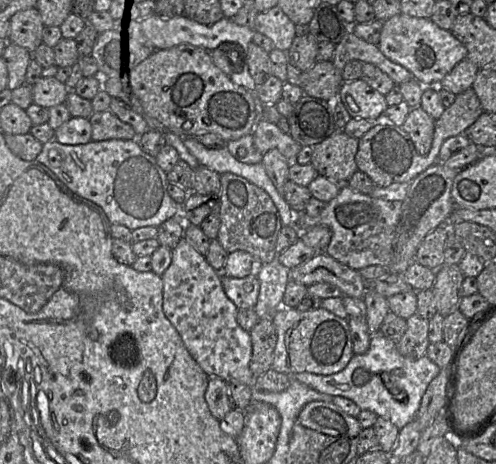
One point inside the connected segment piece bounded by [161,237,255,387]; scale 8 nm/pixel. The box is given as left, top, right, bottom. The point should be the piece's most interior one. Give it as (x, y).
(194, 301)

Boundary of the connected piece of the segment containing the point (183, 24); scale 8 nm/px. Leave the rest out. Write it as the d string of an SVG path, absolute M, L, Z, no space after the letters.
M155 14L148 19L142 19L142 21L146 35L155 50L169 49L180 44L190 44L210 52L218 48L223 43L236 44L237 46L234 46L235 53L234 57L232 58L233 61L231 61L230 64L235 70L229 77L235 84L255 93L257 85L246 68L247 48L248 45L253 42L252 38L255 31L254 29L240 26L232 19L225 17L213 25L199 24L198 22L189 19L184 15L165 18Z

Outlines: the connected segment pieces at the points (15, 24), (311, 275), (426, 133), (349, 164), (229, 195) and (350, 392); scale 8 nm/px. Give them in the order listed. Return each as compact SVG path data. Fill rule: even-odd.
M35 7L19 11L8 20L10 23L8 43L16 44L30 52L42 43L45 25Z
M325 252L317 253L310 260L289 270L291 280L306 287L315 283L328 283L340 289L343 296L361 299L367 289L366 281L348 266Z
M421 107L412 108L401 128L408 134L420 155L426 155L432 145L435 120Z
M338 131L312 147L311 165L318 175L336 183L346 184L358 170L355 156L358 139Z
M232 174L220 175L220 227L217 240L225 251L241 250L252 254L262 264L270 263L278 254L276 241L283 227L279 212L270 196L247 179Z
M376 333L371 338L368 351L354 355L342 371L331 375L303 372L293 374L291 378L320 393L348 398L361 410L371 411L401 430L415 419L428 385L440 370L426 355L417 360L404 357L399 353L395 342Z

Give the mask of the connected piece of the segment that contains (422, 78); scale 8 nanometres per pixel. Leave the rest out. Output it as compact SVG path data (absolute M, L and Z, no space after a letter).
M397 14L383 22L377 45L389 60L406 68L424 87L438 87L441 80L467 58L465 46L452 34L437 26L430 18Z

